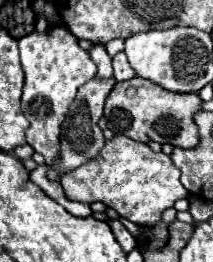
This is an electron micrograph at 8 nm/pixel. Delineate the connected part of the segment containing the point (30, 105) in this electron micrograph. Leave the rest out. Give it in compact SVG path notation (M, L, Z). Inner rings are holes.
M53 26L47 34L27 34L19 40L19 52L21 68L25 72L21 110L29 120L25 142L45 158L47 166L53 166L61 148L61 124L69 112L71 100L75 98L77 88L97 74L97 66L93 64L89 54L77 44L77 38L63 26Z

